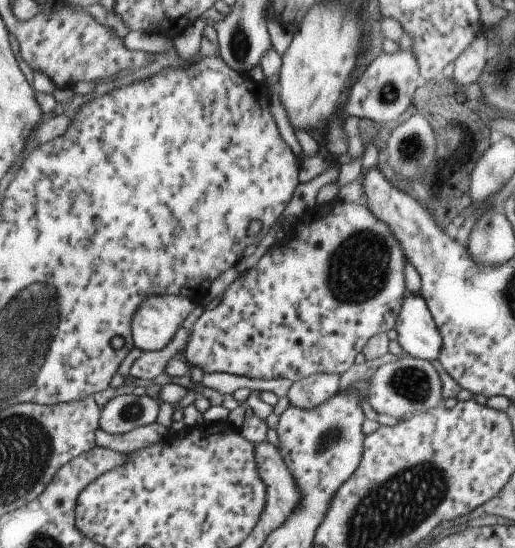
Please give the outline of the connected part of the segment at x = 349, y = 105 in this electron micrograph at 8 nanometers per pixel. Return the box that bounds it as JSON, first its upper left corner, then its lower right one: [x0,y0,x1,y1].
[343,48,421,122]

